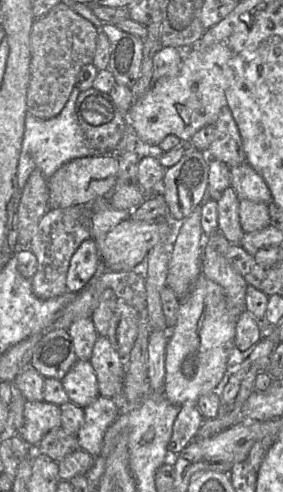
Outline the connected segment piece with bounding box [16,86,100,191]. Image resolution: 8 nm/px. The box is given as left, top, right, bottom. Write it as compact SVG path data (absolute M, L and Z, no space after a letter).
M77 86L64 106L55 117L48 120L37 119L27 112L25 116L24 137L18 161L16 181L22 191L31 172L38 169L45 179L52 176L63 164L77 158L100 155L88 145L76 115L76 101L80 94Z

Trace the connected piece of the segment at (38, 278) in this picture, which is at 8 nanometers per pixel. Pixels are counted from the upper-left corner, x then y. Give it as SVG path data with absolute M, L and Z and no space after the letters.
M85 206L50 208L39 221L29 250L37 259L37 270L31 279L33 294L46 300L67 292L66 275L70 260L80 244L92 236L92 211Z

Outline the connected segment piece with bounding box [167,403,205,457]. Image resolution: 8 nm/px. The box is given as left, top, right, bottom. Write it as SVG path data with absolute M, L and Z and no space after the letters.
M185 403L179 407L172 436L167 445L167 451L171 457L179 454L193 441L204 420L195 403Z

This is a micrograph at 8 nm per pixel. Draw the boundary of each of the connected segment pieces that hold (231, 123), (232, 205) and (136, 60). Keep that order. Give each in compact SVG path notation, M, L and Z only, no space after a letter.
M227 106L221 109L214 126L214 140L206 152L207 156L229 167L247 162L238 127Z
M229 186L217 201L218 228L231 243L239 245L244 231L239 220L239 199L233 187Z
M103 24L101 32L107 36L111 46L108 70L116 83L133 87L140 75L143 40L121 31L113 24Z

